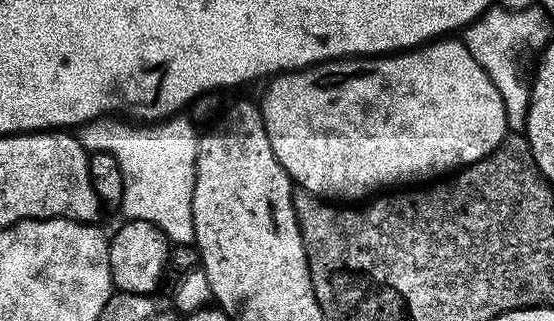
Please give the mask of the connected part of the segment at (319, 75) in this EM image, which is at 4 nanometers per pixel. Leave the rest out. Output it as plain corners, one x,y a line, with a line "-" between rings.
437,38
420,45
419,48
410,48
387,56
328,60
325,64
314,64
299,72
281,72
271,77
267,84
268,89
264,92
264,100
262,99
262,111
266,134
278,162
288,172
293,185
332,202
360,202
393,186
408,186
413,182
428,182
433,178
443,177
453,170
459,170
473,164
475,160
489,156
504,141
509,131
508,111
504,108
503,99
494,83
487,77
486,70
474,62
460,38

